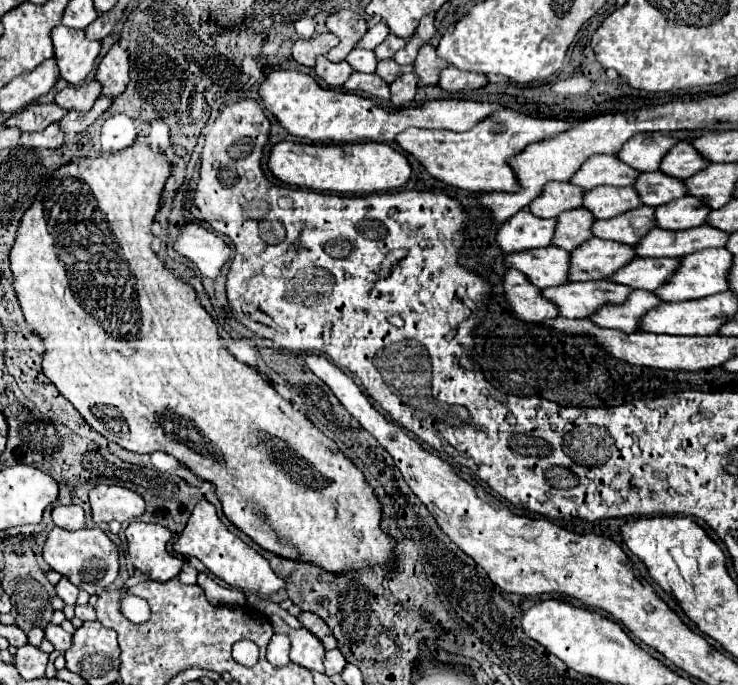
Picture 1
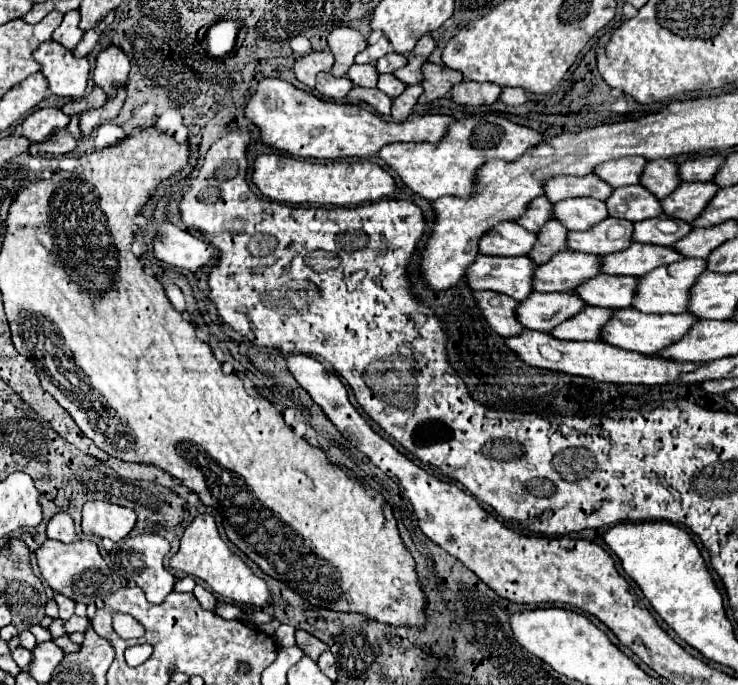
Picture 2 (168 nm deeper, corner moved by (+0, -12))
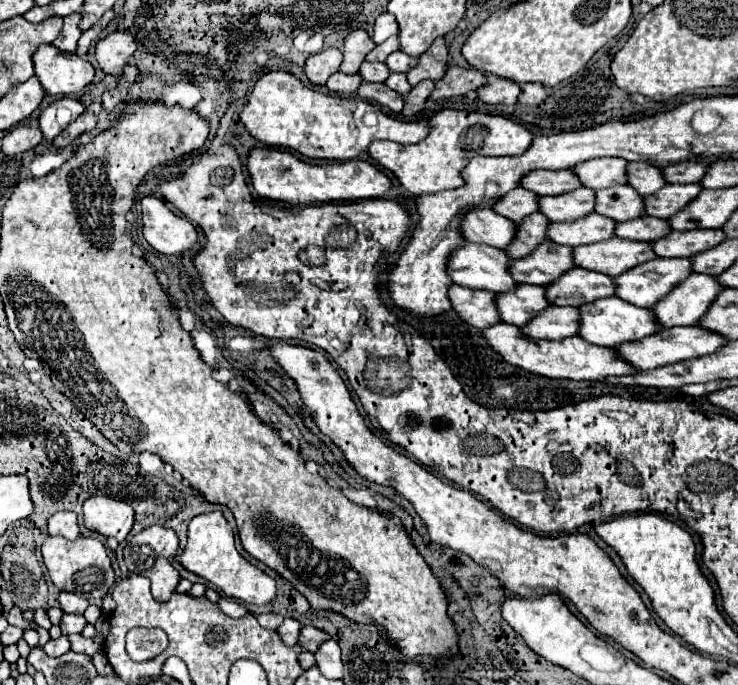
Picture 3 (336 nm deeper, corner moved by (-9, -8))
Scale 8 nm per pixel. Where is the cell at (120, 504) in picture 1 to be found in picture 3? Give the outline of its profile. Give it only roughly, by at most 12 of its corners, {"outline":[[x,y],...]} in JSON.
{"outline":[[92,496],[84,526],[122,542],[134,524],[124,500]]}

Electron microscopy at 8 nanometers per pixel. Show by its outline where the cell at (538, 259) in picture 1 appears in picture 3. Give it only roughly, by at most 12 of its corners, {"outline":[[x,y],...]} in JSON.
{"outline":[[468,242],[448,272],[464,288],[514,292],[514,258]]}

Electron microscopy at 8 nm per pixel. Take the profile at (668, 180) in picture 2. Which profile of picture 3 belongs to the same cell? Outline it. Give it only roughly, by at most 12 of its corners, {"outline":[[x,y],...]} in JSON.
{"outline":[[630,162],[628,184],[642,196],[666,180],[658,166]]}

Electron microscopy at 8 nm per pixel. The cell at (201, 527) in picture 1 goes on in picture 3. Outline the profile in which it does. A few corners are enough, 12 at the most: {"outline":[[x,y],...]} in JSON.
{"outline":[[220,510],[188,524],[176,560],[246,604],[276,582],[242,558]]}

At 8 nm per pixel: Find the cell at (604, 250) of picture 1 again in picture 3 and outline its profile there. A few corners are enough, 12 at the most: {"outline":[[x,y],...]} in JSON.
{"outline":[[546,240],[516,260],[512,276],[548,286],[576,268],[568,246]]}

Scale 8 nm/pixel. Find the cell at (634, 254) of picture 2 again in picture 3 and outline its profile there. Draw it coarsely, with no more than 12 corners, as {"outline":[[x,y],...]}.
{"outline":[[622,238],[574,248],[576,266],[612,278],[656,258]]}

